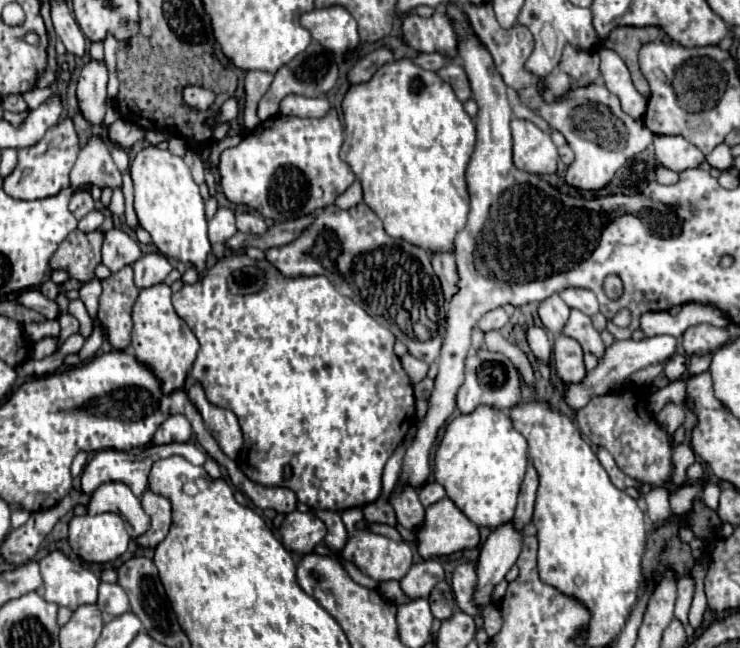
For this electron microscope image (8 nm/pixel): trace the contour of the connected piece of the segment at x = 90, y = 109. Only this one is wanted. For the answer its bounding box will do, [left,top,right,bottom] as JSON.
[77,62,107,126]

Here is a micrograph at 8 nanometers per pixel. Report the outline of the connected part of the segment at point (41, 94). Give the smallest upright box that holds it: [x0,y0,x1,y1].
[23,88,53,110]

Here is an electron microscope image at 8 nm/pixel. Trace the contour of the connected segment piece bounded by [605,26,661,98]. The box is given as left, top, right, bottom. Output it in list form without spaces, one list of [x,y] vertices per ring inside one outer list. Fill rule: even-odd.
[[[623,26],[623,28],[615,28],[609,38],[605,40],[605,46],[611,48],[613,52],[617,52],[629,72],[631,72],[631,78],[633,78],[633,84],[635,88],[645,96],[649,98],[649,84],[647,80],[643,78],[641,70],[639,70],[639,64],[637,64],[637,50],[645,44],[645,42],[653,42],[657,40],[659,36],[659,28],[657,26],[645,26],[645,28],[635,28],[635,26]]]

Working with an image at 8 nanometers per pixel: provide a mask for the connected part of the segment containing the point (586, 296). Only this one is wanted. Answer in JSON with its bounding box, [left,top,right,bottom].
[561,288,599,316]

